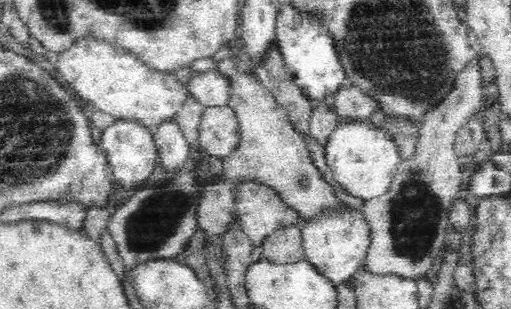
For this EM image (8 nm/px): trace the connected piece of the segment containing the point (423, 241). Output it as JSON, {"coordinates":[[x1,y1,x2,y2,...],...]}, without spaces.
{"coordinates":[[474,59,456,75,450,92,420,116,414,152,409,158,400,159,388,190,364,201,362,211,372,229,372,244,365,262,370,272,416,279,430,270,434,258,438,258,450,226,452,200,463,188,463,164,458,160,455,142,460,127,480,104,480,78]]}

